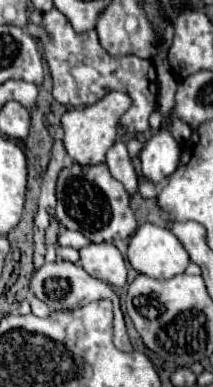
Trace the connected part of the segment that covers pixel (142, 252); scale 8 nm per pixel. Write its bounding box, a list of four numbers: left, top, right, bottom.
[127,222,189,280]

